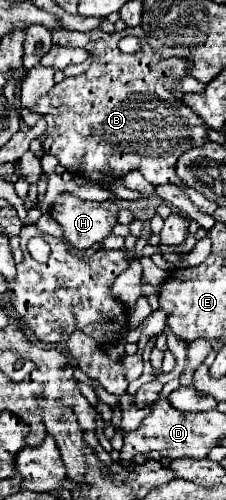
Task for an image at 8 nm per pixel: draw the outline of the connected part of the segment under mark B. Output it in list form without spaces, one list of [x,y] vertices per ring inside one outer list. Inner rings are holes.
[[[99,32],[99,38],[95,42],[95,48],[87,50],[93,54],[91,68],[75,78],[67,78],[61,84],[53,86],[53,92],[43,96],[37,104],[31,106],[31,112],[39,114],[51,114],[57,128],[53,134],[49,134],[43,142],[43,150],[47,154],[53,154],[59,164],[71,172],[75,178],[89,180],[93,184],[111,184],[119,180],[129,170],[139,170],[145,180],[151,184],[181,184],[181,180],[175,174],[175,162],[177,158],[193,148],[207,142],[207,126],[203,120],[189,108],[183,106],[181,96],[187,92],[203,92],[205,84],[197,82],[191,74],[191,60],[185,58],[167,58],[165,66],[157,52],[153,52],[151,46],[143,46],[141,50],[133,54],[123,54],[119,50],[119,40],[123,36],[119,32],[107,34]],[[51,96],[61,98],[61,106],[53,106],[49,102]]]

